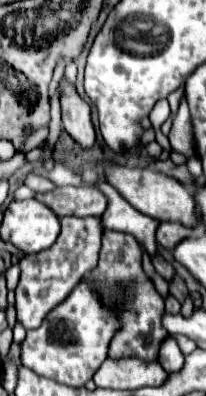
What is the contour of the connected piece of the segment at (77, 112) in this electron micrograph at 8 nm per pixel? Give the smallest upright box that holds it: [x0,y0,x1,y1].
[60,83,96,149]

